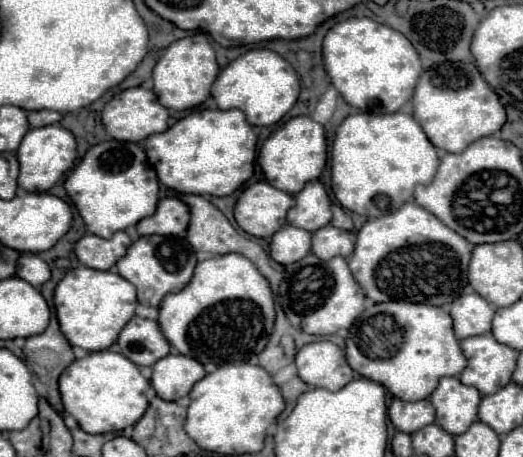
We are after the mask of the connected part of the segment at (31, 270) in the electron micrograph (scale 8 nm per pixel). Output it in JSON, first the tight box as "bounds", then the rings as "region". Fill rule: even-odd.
{"bounds":[17,253,51,287],"region":[[[23,253],[17,261],[17,277],[29,281],[33,287],[41,287],[51,279],[49,265],[33,253]]]}

